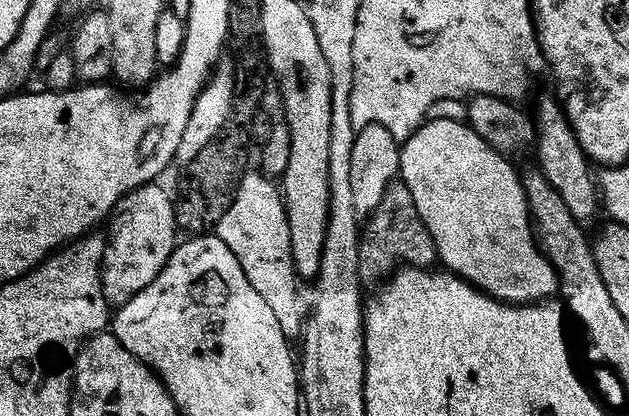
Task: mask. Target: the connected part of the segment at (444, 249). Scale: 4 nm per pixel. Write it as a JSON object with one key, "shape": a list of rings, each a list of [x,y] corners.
{"shape":[[[437,120],[420,126],[402,143],[399,172],[401,181],[413,194],[413,204],[417,204],[425,228],[429,228],[429,236],[433,236],[438,261],[444,262],[450,273],[509,306],[542,304],[556,297],[559,278],[535,240],[520,173],[507,162],[510,161],[475,134],[469,125]]]}

